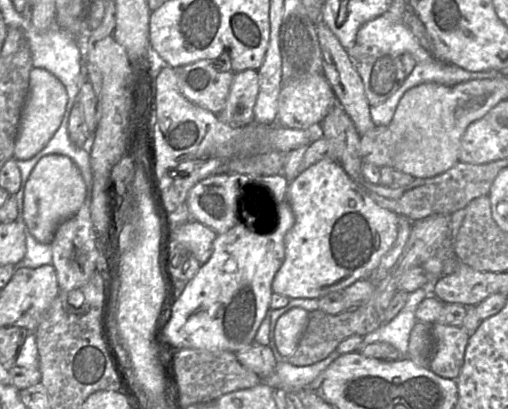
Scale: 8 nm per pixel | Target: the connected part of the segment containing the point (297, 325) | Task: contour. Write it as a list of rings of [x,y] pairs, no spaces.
[[[294,307],[277,320],[274,339],[283,357],[288,358],[295,352],[306,328],[309,314],[306,309]]]

